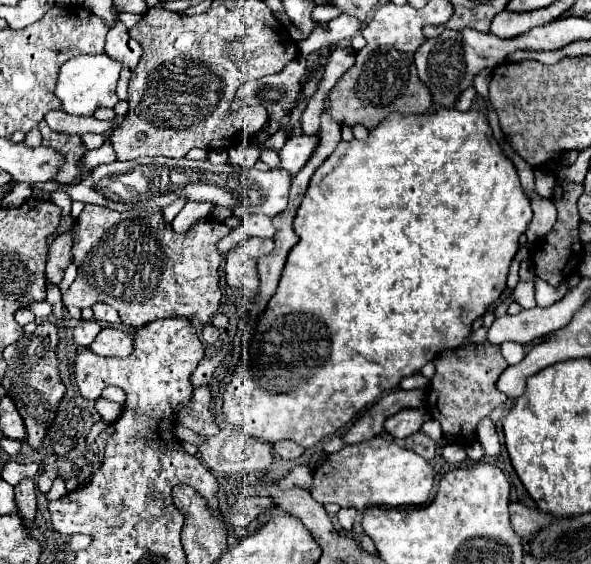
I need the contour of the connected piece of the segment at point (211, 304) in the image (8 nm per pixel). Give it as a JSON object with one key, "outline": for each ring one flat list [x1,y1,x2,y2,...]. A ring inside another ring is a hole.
{"outline":[[86,205,78,217,74,241,74,265,78,267,78,277,70,285,68,293,62,295,62,301,64,305,80,309,92,307,98,301,108,303,118,309,120,321,130,327,144,327,146,323,164,317,186,317,190,321,196,319,200,323,210,323,210,317,216,313,222,297,218,287,218,269,222,263,222,257,218,255,218,239,228,233,228,225,214,219,202,219,186,235,178,235,162,221,160,209,116,213,100,205]]}

